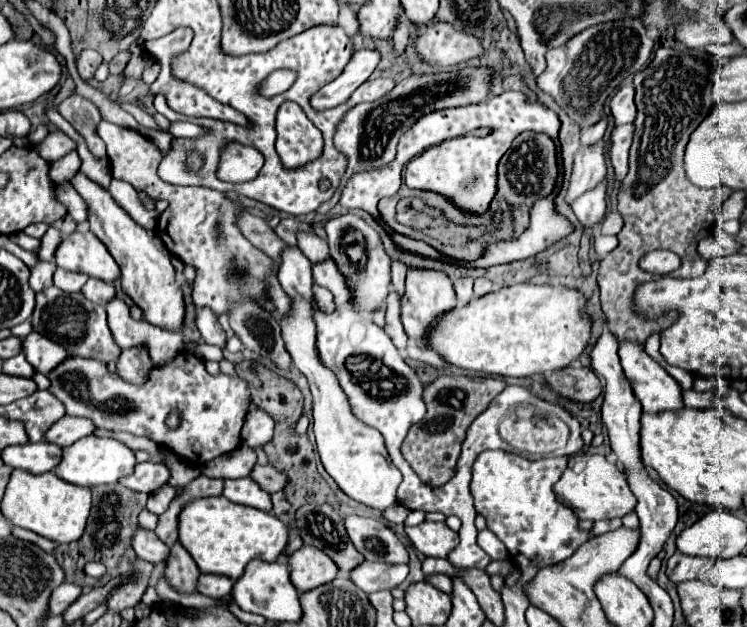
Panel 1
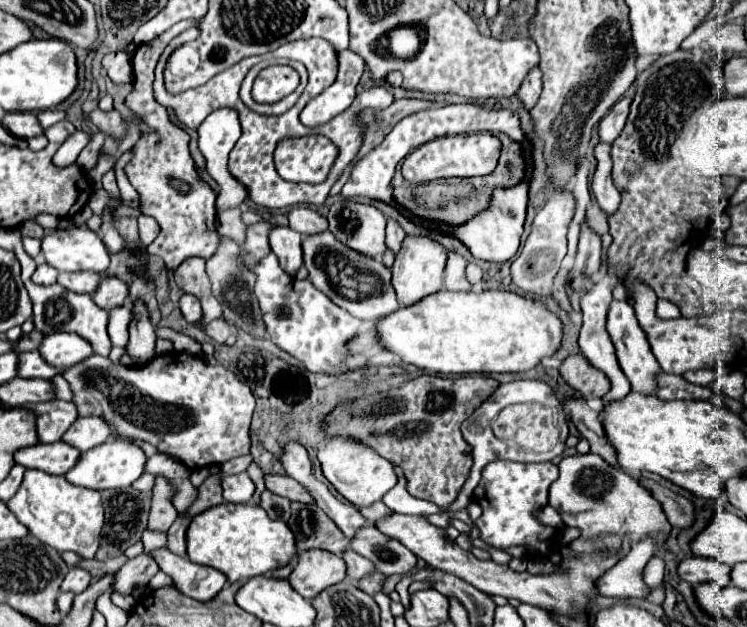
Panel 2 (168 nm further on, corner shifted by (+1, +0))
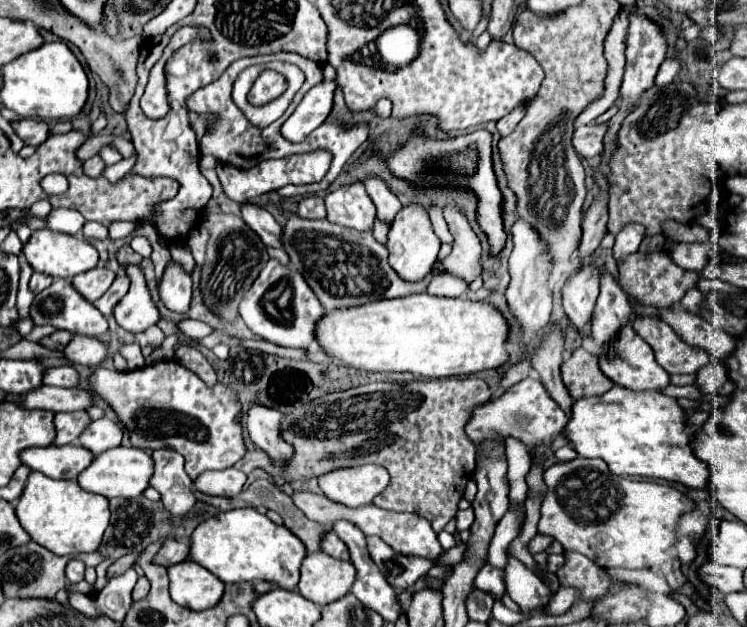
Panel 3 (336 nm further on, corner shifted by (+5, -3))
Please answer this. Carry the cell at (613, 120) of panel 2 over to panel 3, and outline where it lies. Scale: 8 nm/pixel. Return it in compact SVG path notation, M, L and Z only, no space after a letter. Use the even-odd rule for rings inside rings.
M609 123L583 125L573 133L573 147L581 157L587 157L587 159L595 157L603 151L603 137L607 131L609 131Z

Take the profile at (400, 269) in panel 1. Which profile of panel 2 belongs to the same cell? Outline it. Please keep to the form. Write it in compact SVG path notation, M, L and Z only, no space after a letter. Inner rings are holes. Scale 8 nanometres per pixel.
M387 218L387 246L397 254L401 248L401 242L405 238L405 230L395 218Z

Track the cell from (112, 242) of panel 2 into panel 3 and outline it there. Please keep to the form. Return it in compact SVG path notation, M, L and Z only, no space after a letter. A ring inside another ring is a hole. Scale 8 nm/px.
M123 265L127 277L131 279L131 287L127 295L115 307L115 321L121 329L129 333L141 333L147 327L155 325L159 319L159 311L151 301L143 271L139 265Z

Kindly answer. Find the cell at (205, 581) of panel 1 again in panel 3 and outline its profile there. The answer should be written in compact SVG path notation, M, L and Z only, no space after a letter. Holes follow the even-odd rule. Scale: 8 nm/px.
M181 561L167 567L171 599L181 607L205 611L219 603L225 585L205 567L193 561Z

